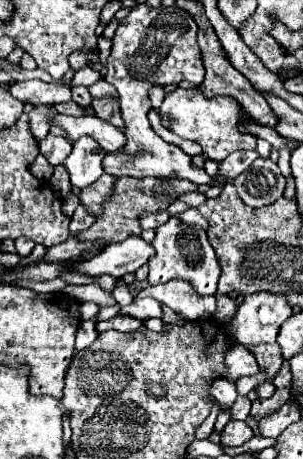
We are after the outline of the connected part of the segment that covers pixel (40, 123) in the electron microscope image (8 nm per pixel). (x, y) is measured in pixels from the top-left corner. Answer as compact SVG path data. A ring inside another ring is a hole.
M35 107L31 113L29 113L29 117L31 117L31 133L33 133L33 137L37 139L37 141L41 141L45 135L47 135L47 131L49 131L49 121L47 121L47 107Z

